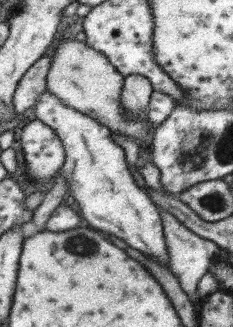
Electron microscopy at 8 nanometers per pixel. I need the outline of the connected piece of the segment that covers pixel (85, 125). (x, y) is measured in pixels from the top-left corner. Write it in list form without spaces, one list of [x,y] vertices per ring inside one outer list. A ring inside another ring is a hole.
[[[48,90],[37,98],[33,106],[36,120],[49,126],[63,144],[65,161],[60,172],[67,182],[68,194],[78,204],[80,216],[92,229],[104,235],[113,234],[130,248],[138,250],[169,269],[168,253],[162,223],[156,205],[134,181],[126,168],[124,152],[110,139],[110,130],[102,123],[64,106]]]

